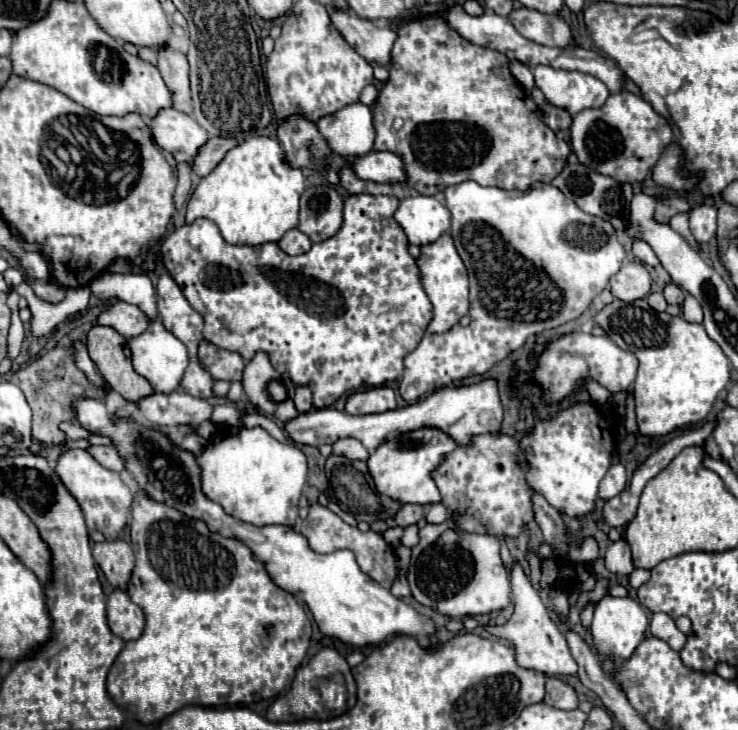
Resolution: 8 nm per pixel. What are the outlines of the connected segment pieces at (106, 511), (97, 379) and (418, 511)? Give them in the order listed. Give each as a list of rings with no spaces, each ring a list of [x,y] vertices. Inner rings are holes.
[[[67,450],[59,456],[57,476],[63,480],[65,488],[71,492],[71,496],[79,502],[87,528],[89,530],[99,530],[107,540],[117,540],[121,532],[125,530],[131,514],[131,504],[133,504],[133,494],[121,480],[117,472],[111,472],[103,468],[87,450]]]
[[[79,344],[75,346],[75,362],[77,362],[77,366],[87,374],[87,378],[89,378],[91,382],[95,382],[95,384],[103,384],[103,380],[101,380],[101,376],[97,374],[95,364],[93,364],[93,360],[89,358],[85,346],[79,346]]]
[[[405,504],[397,516],[395,516],[395,522],[405,528],[405,526],[411,526],[411,524],[417,524],[421,518],[425,518],[425,508],[419,506],[419,504]]]

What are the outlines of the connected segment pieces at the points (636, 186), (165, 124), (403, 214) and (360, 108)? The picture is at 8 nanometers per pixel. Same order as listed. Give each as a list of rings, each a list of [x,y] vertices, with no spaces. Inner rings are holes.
[[[627,90],[611,94],[603,108],[579,112],[571,124],[571,150],[577,154],[579,162],[613,180],[631,184],[635,194],[641,192],[643,180],[651,174],[671,140],[673,132],[669,122],[657,114],[651,104]]]
[[[163,108],[151,118],[151,132],[155,142],[171,152],[177,162],[191,162],[197,150],[207,142],[209,134],[187,114],[175,108]]]
[[[413,196],[403,198],[395,210],[395,220],[407,234],[411,244],[423,246],[435,242],[441,234],[449,230],[451,218],[449,210],[439,204],[433,196]]]
[[[355,102],[347,108],[325,116],[317,122],[319,132],[327,138],[331,150],[341,158],[361,156],[373,150],[375,126],[371,118],[371,108]]]

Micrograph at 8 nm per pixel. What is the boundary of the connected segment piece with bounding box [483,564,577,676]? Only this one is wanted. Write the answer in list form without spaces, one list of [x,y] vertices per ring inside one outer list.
[[[513,564],[511,570],[511,586],[513,586],[513,602],[515,612],[507,620],[505,626],[483,625],[483,628],[499,638],[509,640],[515,646],[517,664],[523,668],[531,668],[537,672],[543,672],[547,676],[571,676],[577,670],[577,662],[571,656],[571,650],[567,646],[565,636],[557,630],[553,620],[547,614],[545,604],[541,602],[537,590],[531,586],[529,578],[523,574],[523,568],[519,564]]]

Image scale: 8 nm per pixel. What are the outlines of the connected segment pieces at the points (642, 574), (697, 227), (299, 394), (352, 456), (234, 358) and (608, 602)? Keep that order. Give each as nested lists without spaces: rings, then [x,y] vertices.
[[[635,568],[631,574],[629,574],[629,586],[631,588],[639,588],[641,584],[645,584],[649,580],[649,570],[643,570],[643,568]]]
[[[703,204],[703,206],[697,206],[689,212],[689,228],[691,228],[693,238],[699,244],[705,244],[715,236],[715,230],[717,230],[715,220],[717,220],[715,206],[705,206]]]
[[[297,386],[295,390],[295,398],[293,398],[295,406],[299,412],[309,412],[311,410],[311,390],[307,386]]]
[[[341,438],[333,444],[333,454],[339,454],[339,456],[345,456],[349,460],[367,460],[369,458],[369,452],[367,448],[363,448],[363,444],[355,438]]]
[[[203,342],[199,346],[199,358],[215,380],[241,380],[245,360],[237,352],[229,352],[209,342]]]
[[[605,596],[605,598],[601,598],[601,602],[597,602],[595,618],[593,618],[593,624],[591,624],[595,648],[601,656],[613,656],[613,658],[627,660],[627,658],[631,658],[635,648],[645,638],[647,626],[649,626],[649,620],[647,620],[647,614],[645,614],[645,610],[641,608],[639,602],[635,602],[629,596],[627,598]]]

